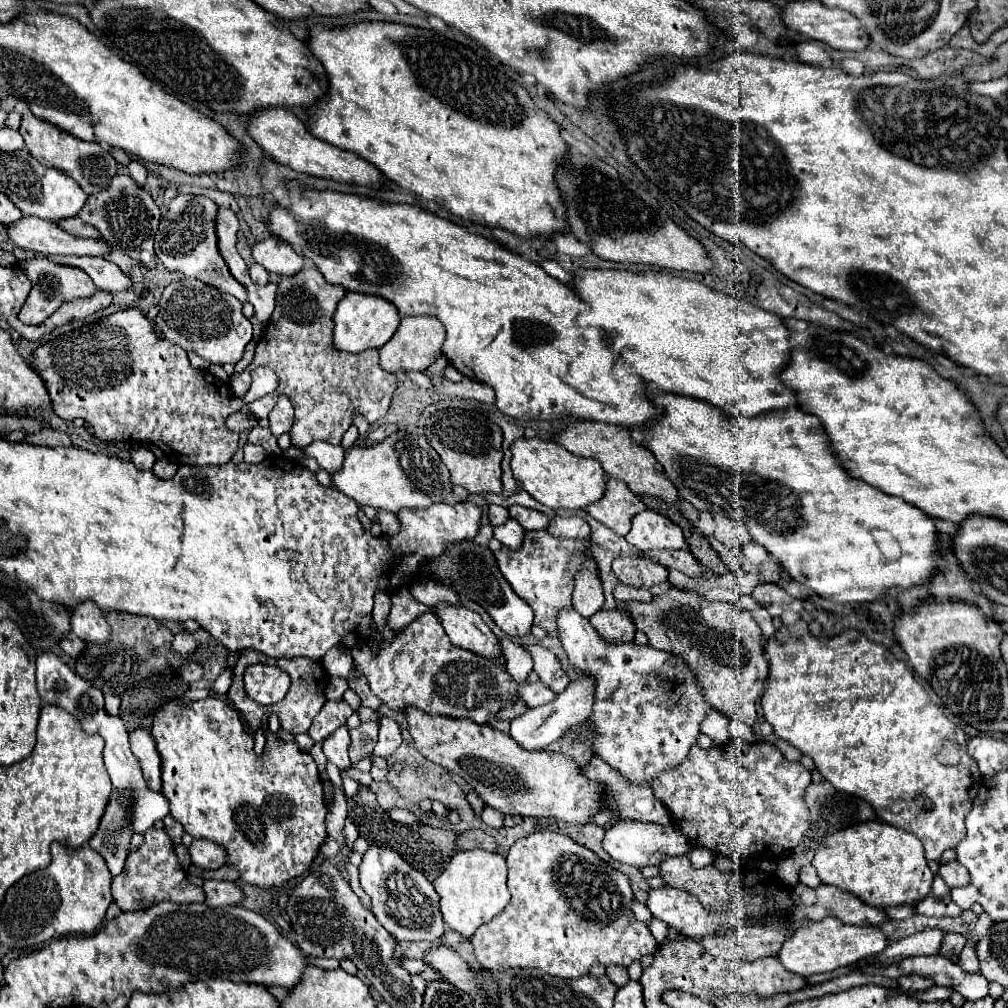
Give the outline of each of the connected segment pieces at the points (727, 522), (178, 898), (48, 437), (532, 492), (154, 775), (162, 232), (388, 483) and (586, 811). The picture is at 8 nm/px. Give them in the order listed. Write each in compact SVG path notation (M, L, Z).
M721 514L713 516L717 528L715 528L715 538L725 544L727 548L741 548L745 544L751 542L751 536L745 528L745 524L737 522L737 520L731 520L731 518L725 518Z
M149 828L145 832L145 842L135 852L129 854L125 872L121 872L119 876L113 878L111 890L113 890L113 898L115 898L117 906L123 912L145 910L145 908L151 908L165 900L171 900L177 904L205 902L205 894L201 892L201 888L189 884L181 864L177 862L169 834L165 830L157 830L157 828Z
M43 430L37 434L27 434L25 442L29 444L39 444L39 446L71 446L71 438L65 432L59 430Z
M521 438L513 444L511 452L511 470L517 486L551 510L583 510L605 492L605 472L593 458L573 456L563 446L541 438Z
M147 732L147 744L131 744L131 748L141 764L141 772L145 776L147 788L153 792L159 792L161 790L161 758L157 754L153 736Z
M179 194L171 200L167 214L161 218L161 224L155 234L155 254L163 266L171 272L179 272L187 278L197 278L209 286L219 288L225 294L235 296L241 304L247 302L247 288L241 286L229 272L227 264L219 256L215 242L215 214L217 204L205 196Z
M397 430L393 436L375 446L355 444L345 450L343 470L333 476L333 484L339 492L353 498L359 506L371 506L375 512L387 510L399 514L403 508L417 510L433 504L447 502L451 494L449 470L441 462L439 454L431 448L425 436Z
M405 708L405 716L417 750L449 772L459 774L487 806L503 814L545 816L565 824L583 820L577 826L585 826L585 820L593 820L605 808L605 786L583 776L581 766L565 754L525 750L509 734L491 726L479 726L473 720L429 716L419 712L419 708Z

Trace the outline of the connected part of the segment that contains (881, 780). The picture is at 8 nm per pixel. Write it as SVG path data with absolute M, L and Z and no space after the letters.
M799 620L791 628L781 628L781 636L779 634L771 636L765 644L765 654L769 658L769 678L767 678L767 690L761 696L761 708L763 708L765 722L769 722L773 726L773 734L777 738L789 742L791 746L795 746L803 754L811 756L817 770L823 774L823 778L827 782L831 782L839 792L847 792L847 794L853 794L857 798L867 800L875 808L875 812L879 814L881 820L917 836L923 842L927 860L939 860L945 850L957 848L957 844L965 838L965 816L969 814L969 808L973 806L973 798L977 796L977 790L979 790L983 778L979 774L975 760L967 754L965 732L957 724L953 724L941 712L939 706L935 706L929 700L927 692L915 680L915 676L911 674L907 664L897 660L883 644L875 644L875 642L867 640L859 630L845 630L837 636L813 636L807 630L807 624L803 620Z

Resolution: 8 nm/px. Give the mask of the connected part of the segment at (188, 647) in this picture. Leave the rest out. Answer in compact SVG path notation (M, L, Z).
M187 630L175 634L175 640L173 640L173 648L181 654L187 654L187 652L193 652L197 648L197 642L193 638L193 634L189 634Z

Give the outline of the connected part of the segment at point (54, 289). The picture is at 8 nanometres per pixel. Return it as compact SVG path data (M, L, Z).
M49 258L21 260L19 266L23 268L23 272L27 274L27 278L33 284L33 290L31 290L25 306L19 312L19 320L25 322L25 324L37 326L37 324L45 322L55 312L55 308L61 306L61 302L69 302L69 300L77 300L77 298L89 298L89 296L93 296L97 292L97 286L79 268L69 268L69 266L53 264Z

